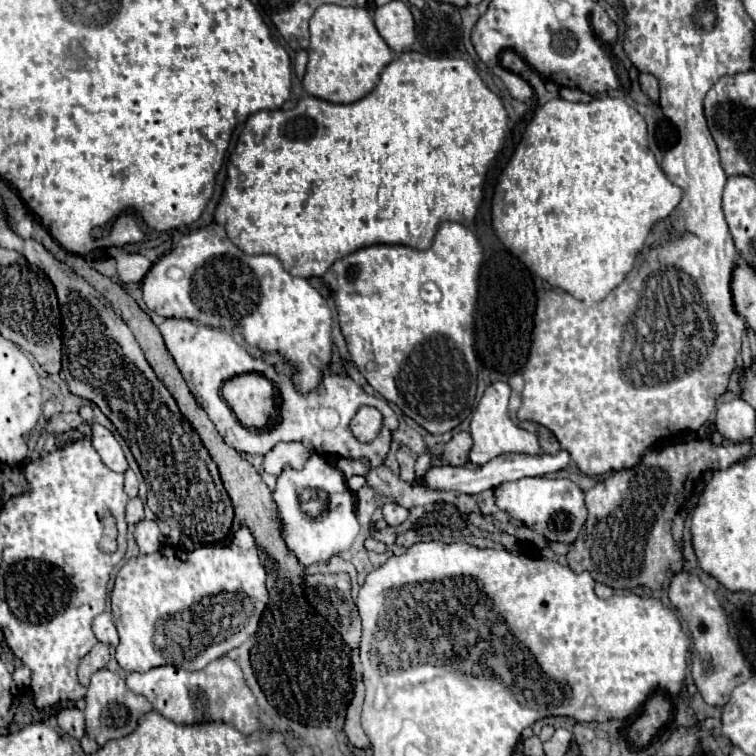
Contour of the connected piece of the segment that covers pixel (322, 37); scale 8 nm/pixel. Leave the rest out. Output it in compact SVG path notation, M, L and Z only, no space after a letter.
M322 5L310 19L310 47L304 91L330 103L356 103L380 81L380 71L394 59L394 51L380 37L370 13L362 7Z

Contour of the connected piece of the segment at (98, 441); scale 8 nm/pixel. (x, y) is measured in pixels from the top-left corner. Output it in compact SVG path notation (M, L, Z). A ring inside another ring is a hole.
M90 423L90 429L92 429L92 445L96 447L102 463L106 467L110 467L112 471L126 471L128 469L128 463L124 459L124 453L122 453L122 447L120 443L116 441L116 437L102 425L98 423Z

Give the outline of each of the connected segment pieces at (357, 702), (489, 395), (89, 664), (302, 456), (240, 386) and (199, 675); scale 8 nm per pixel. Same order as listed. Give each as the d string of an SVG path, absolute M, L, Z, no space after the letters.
M358 681L358 685L356 685L356 689L354 689L354 697L352 697L350 707L348 707L344 733L346 733L346 737L348 737L348 741L350 741L350 745L352 745L352 747L368 749L368 747L370 747L370 741L368 741L366 733L364 733L364 731L362 731L362 727L360 727L362 701L364 701L364 685L362 685L362 681Z
M502 381L492 383L486 389L484 397L480 399L476 411L472 413L470 433L472 433L474 445L470 449L470 461L478 467L492 461L496 455L504 455L504 453L520 453L520 455L540 455L542 453L536 435L520 429L510 419L510 415L508 415L508 397L510 397L508 383L502 383Z
M96 643L90 653L80 661L80 667L78 667L78 679L84 687L88 687L90 683L90 675L98 669L104 669L106 663L110 659L110 647L104 645L104 643Z
M278 443L266 457L264 457L264 471L272 475L280 475L284 467L292 467L300 471L304 463L308 461L308 455L312 455L310 449L306 449L302 443Z
M246 373L232 377L222 387L224 399L244 427L266 429L280 409L280 397L266 377Z
M220 657L202 671L186 671L178 667L154 667L146 673L128 673L128 689L144 695L152 707L174 723L196 721L226 721L242 733L252 733L260 727L258 705L252 691L242 679L242 671L236 661Z

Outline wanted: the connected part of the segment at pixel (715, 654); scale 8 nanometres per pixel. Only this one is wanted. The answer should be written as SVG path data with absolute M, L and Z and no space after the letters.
M674 573L670 577L670 587L668 587L668 599L670 603L678 609L680 617L686 621L688 631L692 635L692 647L698 655L690 655L692 659L692 679L702 695L702 699L712 705L712 707L724 707L730 699L730 693L736 685L744 683L750 679L752 671L748 667L746 657L740 653L738 643L728 631L728 619L726 613L716 599L714 591L706 587L698 575L694 573Z

